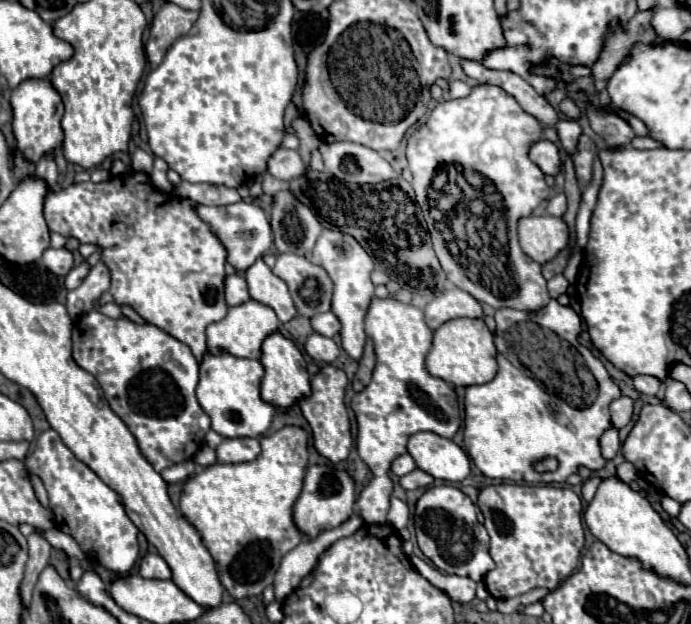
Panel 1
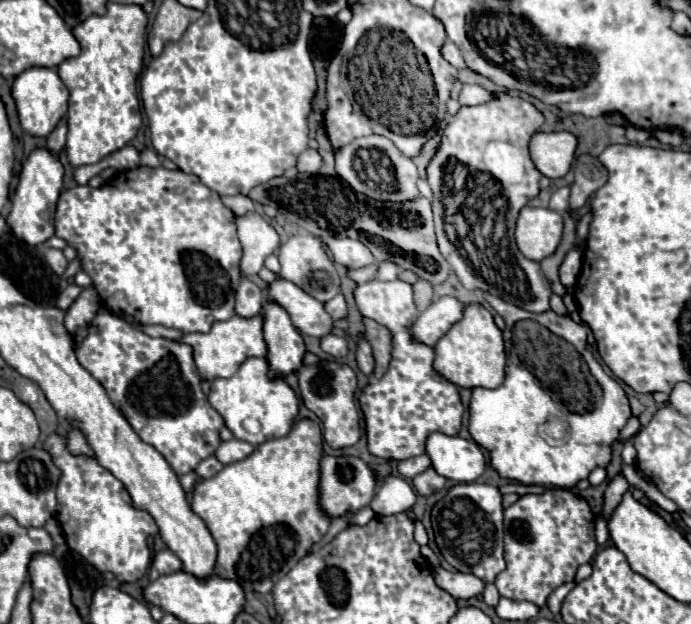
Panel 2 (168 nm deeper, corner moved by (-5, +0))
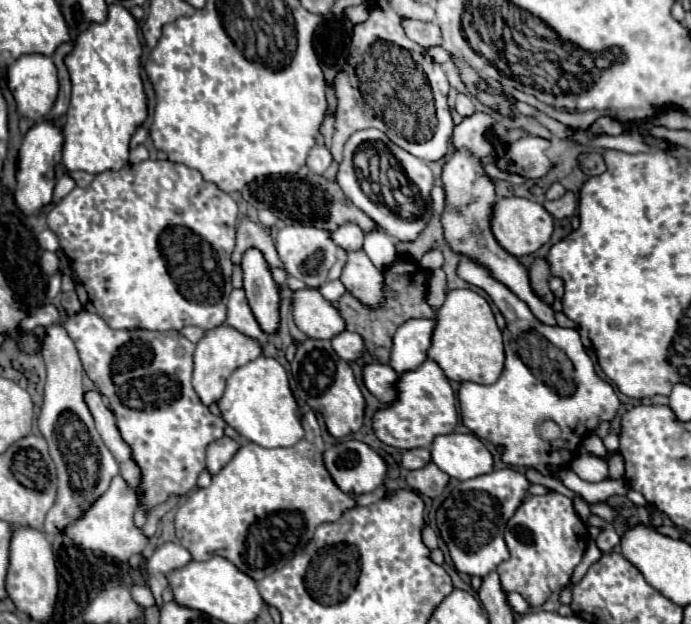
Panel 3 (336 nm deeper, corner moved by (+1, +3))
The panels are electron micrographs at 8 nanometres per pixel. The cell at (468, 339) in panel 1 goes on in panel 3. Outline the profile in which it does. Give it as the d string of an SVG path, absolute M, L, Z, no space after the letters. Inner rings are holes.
M452 289L446 301L436 309L434 335L428 357L438 363L450 381L472 381L490 385L504 369L502 331L496 325L488 301L472 289Z

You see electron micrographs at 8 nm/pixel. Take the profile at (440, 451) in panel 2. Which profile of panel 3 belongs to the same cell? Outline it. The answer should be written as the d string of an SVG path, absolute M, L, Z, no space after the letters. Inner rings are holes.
M438 435L430 447L432 461L450 477L466 481L494 469L494 457L476 435Z

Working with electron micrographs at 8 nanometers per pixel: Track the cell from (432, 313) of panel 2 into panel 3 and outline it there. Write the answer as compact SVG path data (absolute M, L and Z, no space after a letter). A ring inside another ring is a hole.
M410 319L398 327L390 357L390 367L398 375L418 369L428 359L426 353L430 347L432 329L434 319Z

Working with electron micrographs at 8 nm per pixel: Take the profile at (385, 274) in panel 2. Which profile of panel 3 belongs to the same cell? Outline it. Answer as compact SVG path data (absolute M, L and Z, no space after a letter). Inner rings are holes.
M374 229L368 231L364 235L364 253L370 257L370 261L382 271L386 269L398 255L394 241L382 231L382 229Z

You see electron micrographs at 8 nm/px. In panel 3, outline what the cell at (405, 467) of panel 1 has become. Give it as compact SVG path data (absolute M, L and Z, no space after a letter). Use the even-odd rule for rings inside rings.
M408 449L402 455L402 465L406 469L420 469L430 463L430 451L428 449Z

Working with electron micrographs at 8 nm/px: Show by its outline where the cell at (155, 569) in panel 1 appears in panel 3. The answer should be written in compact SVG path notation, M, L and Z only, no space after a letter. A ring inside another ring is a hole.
M164 543L164 545L160 545L154 551L154 555L148 559L146 567L148 567L148 575L150 575L150 589L152 589L158 605L162 603L160 601L162 591L168 587L166 575L170 571L174 571L174 569L184 567L190 561L192 561L192 555L182 545L176 545L176 543Z

